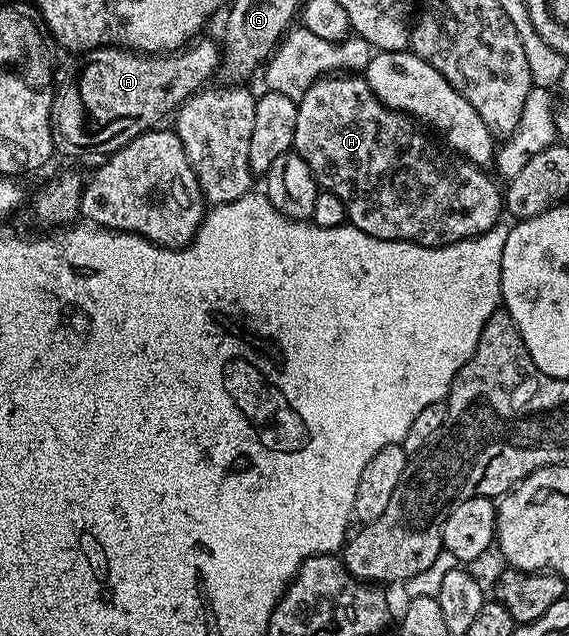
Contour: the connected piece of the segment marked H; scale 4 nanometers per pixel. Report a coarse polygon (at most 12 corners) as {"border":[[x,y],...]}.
{"border":[[329,73],[293,153],[349,225],[451,246],[495,229],[483,167]]}

